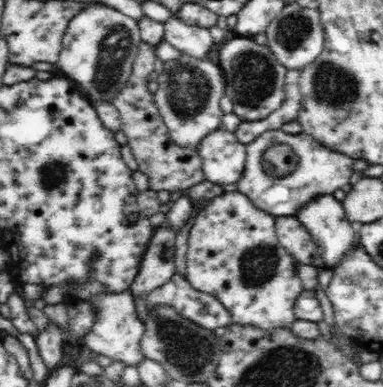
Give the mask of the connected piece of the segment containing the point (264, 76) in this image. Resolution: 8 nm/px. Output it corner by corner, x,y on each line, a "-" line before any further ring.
237,35
226,40
221,49
219,49
218,66
224,74
226,84
225,99
231,103
232,113
239,116
242,121
250,122
266,119
273,111
281,107
281,103
285,99
283,87
285,87
285,77
288,70
276,61
267,45
259,45
251,37

